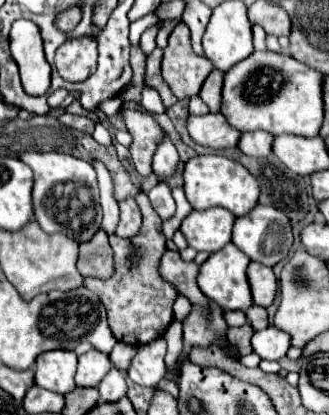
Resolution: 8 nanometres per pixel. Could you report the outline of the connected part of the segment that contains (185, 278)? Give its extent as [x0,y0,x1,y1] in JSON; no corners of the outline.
[160,251,208,305]

